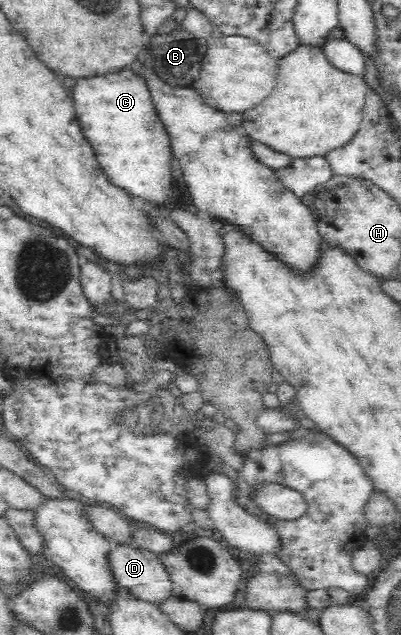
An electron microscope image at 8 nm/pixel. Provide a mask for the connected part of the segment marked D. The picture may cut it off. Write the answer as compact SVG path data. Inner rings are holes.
M119 542L115 549L110 549L106 553L106 565L108 565L110 575L112 575L117 588L126 589L133 596L142 600L159 605L164 599L167 599L167 596L175 592L170 575L158 558L158 554L148 549Z

